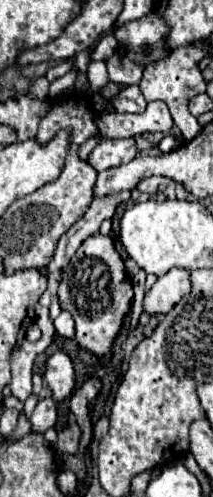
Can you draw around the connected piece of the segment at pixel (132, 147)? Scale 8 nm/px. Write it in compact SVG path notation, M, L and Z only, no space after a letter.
M106 139L94 147L94 151L88 157L88 163L96 171L104 171L110 167L126 165L136 155L138 155L138 149L134 139Z

